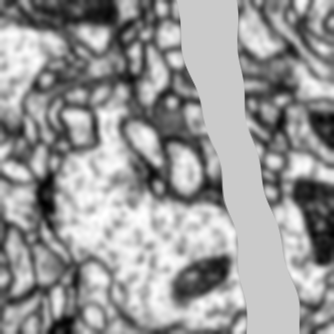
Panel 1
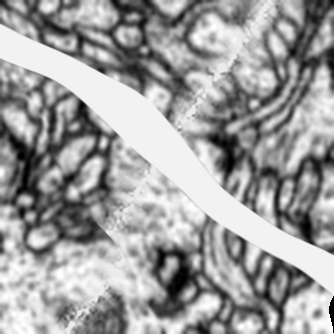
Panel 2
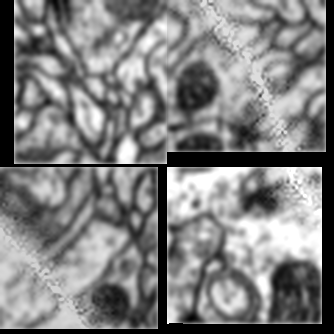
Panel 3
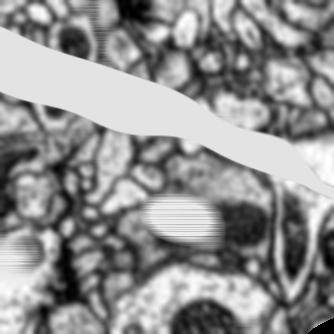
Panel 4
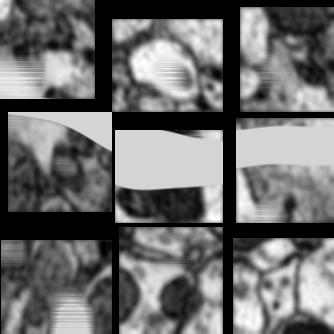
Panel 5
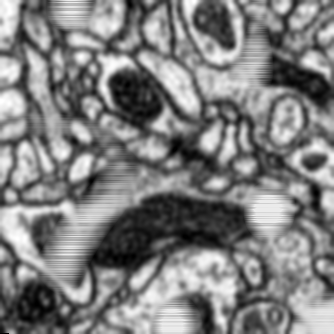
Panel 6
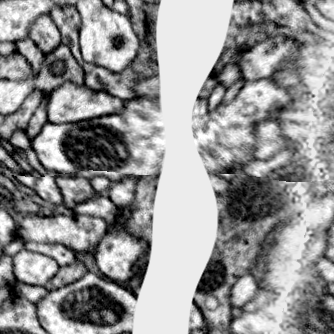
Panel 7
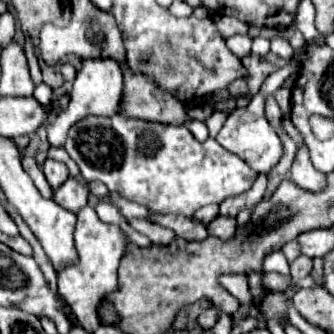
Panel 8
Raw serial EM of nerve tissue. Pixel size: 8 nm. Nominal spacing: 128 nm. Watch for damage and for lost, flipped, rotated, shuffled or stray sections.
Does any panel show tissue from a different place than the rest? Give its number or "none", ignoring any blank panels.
5

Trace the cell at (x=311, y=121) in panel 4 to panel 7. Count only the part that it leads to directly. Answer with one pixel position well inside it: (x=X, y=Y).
(x=65, y=275)

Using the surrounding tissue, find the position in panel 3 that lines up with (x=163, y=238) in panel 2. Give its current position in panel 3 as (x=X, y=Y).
(x=27, y=226)

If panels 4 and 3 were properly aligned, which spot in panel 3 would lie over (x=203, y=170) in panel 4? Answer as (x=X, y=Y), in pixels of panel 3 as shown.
(x=66, y=154)

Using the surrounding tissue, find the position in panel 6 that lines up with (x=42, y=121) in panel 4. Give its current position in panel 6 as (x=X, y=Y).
(x=238, y=49)

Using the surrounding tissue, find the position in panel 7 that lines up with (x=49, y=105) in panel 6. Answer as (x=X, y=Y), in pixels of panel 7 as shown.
(x=14, y=208)

